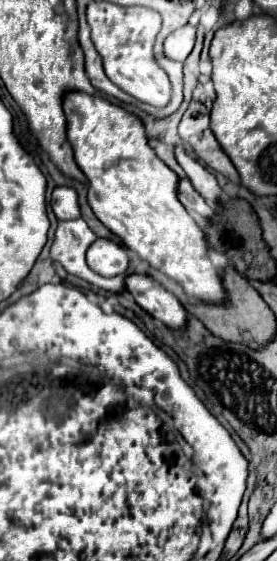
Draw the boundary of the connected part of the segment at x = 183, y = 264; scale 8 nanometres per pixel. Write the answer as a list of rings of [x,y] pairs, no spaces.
[[[67,91],[67,95],[63,95],[63,111],[67,117],[67,137],[75,151],[75,161],[89,181],[87,203],[97,215],[97,219],[111,233],[115,233],[127,249],[135,251],[153,269],[159,269],[167,277],[175,279],[189,297],[197,301],[203,299],[203,303],[211,303],[211,299],[223,299],[221,277],[215,273],[211,261],[205,259],[203,229],[193,221],[191,215],[187,215],[187,211],[179,203],[179,177],[149,147],[141,119],[131,111],[103,99],[101,95],[89,95],[85,91]]]

